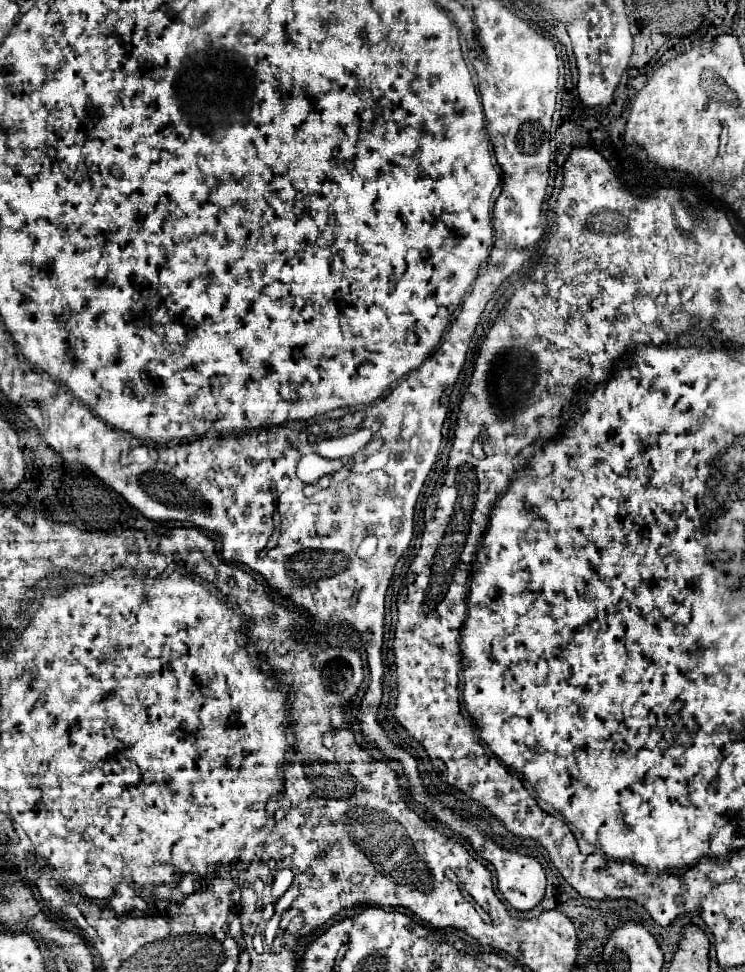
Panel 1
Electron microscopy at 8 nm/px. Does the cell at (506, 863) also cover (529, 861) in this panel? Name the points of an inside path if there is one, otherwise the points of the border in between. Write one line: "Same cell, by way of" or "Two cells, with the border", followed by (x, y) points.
Same cell, by way of (518, 861)

